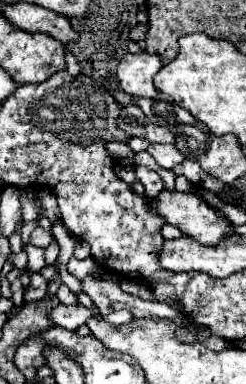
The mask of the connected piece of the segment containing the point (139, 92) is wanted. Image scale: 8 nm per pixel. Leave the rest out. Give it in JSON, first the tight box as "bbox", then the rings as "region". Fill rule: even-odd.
{"bbox":[117,54,161,98],"region":[[[127,54],[117,66],[119,84],[133,98],[155,98],[157,88],[153,86],[153,76],[161,66],[161,58],[155,54]]]}

